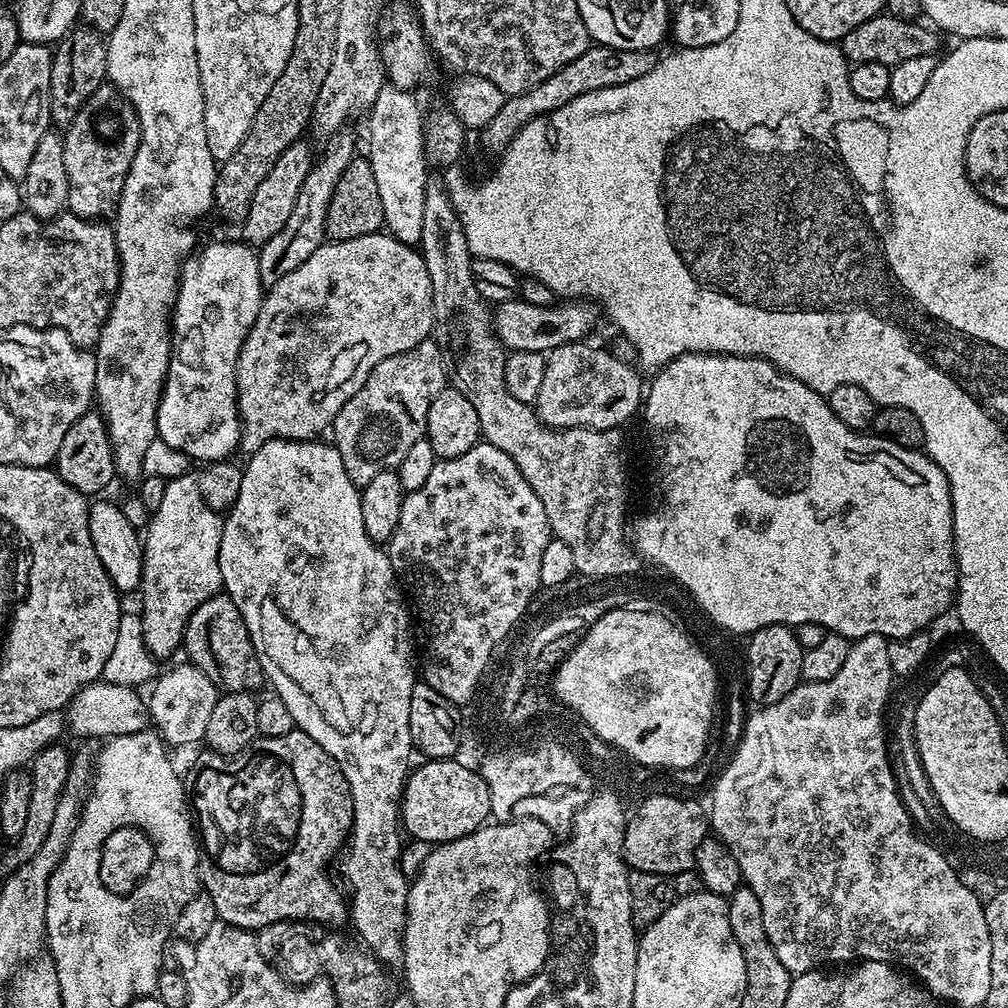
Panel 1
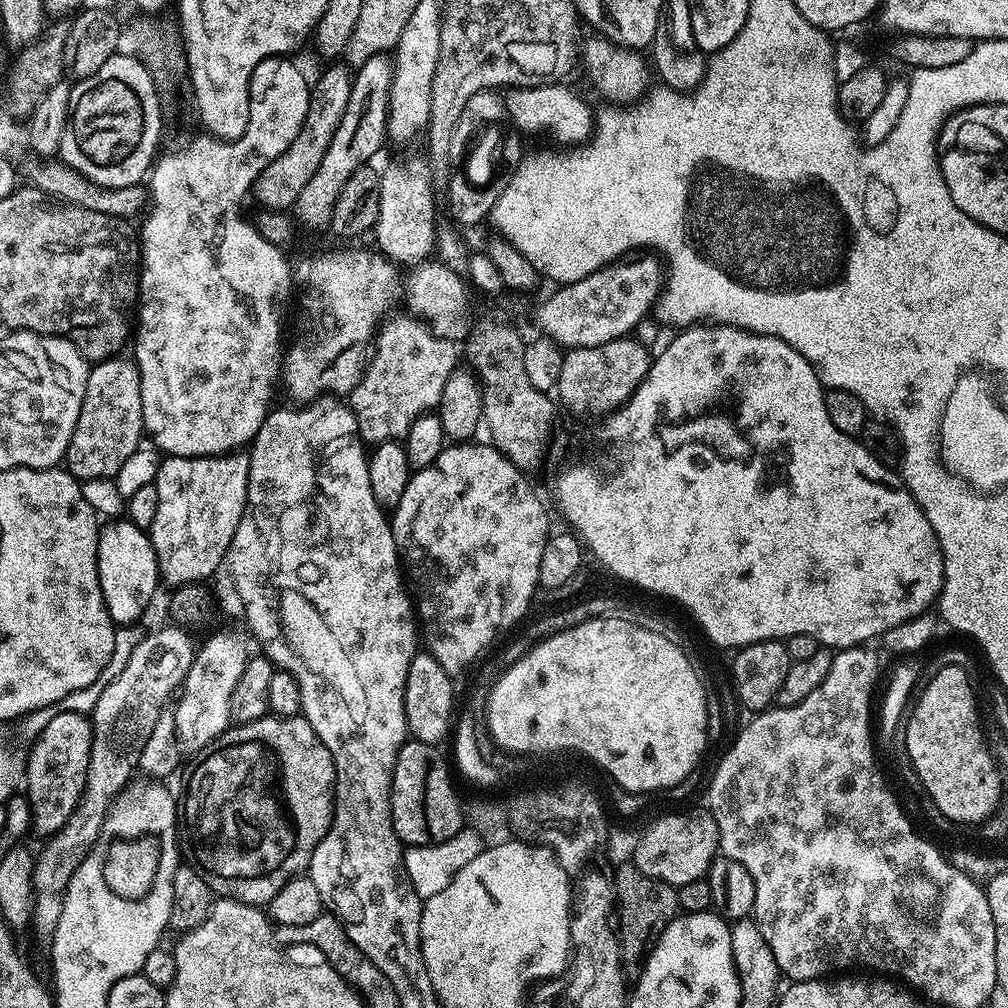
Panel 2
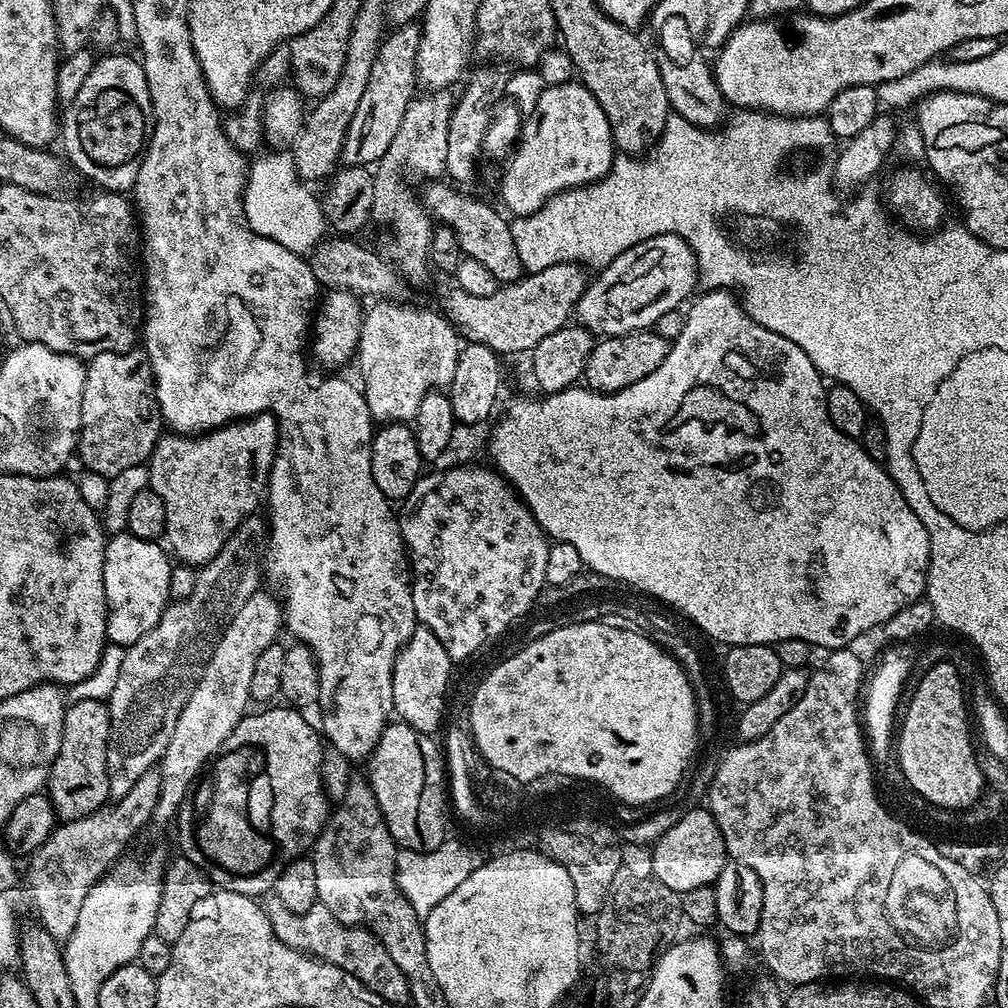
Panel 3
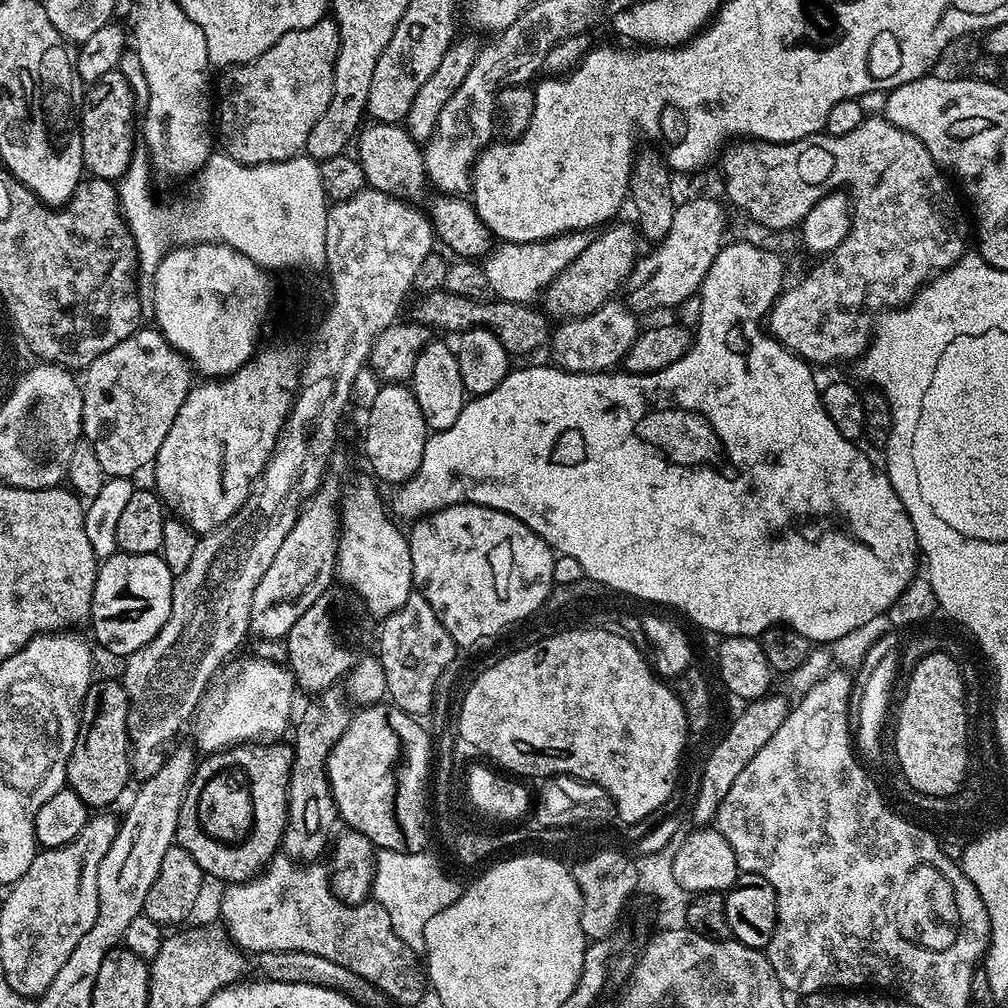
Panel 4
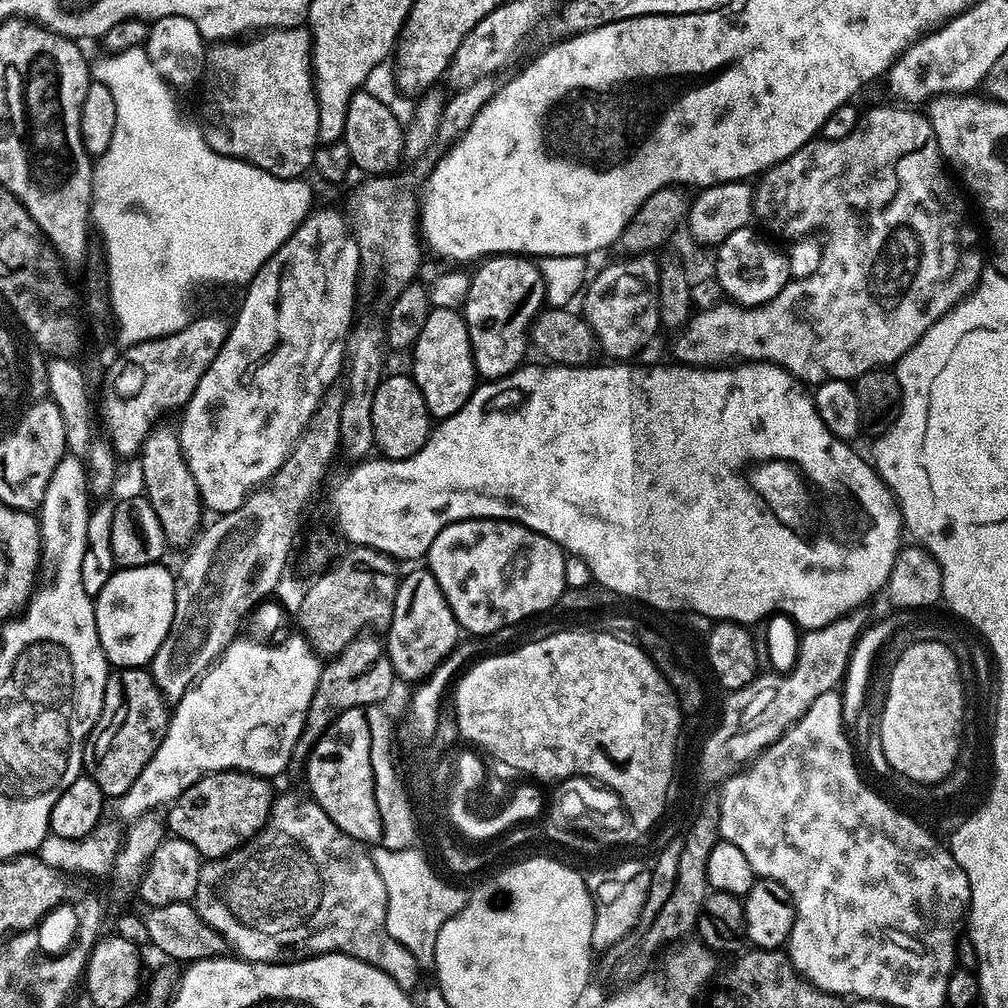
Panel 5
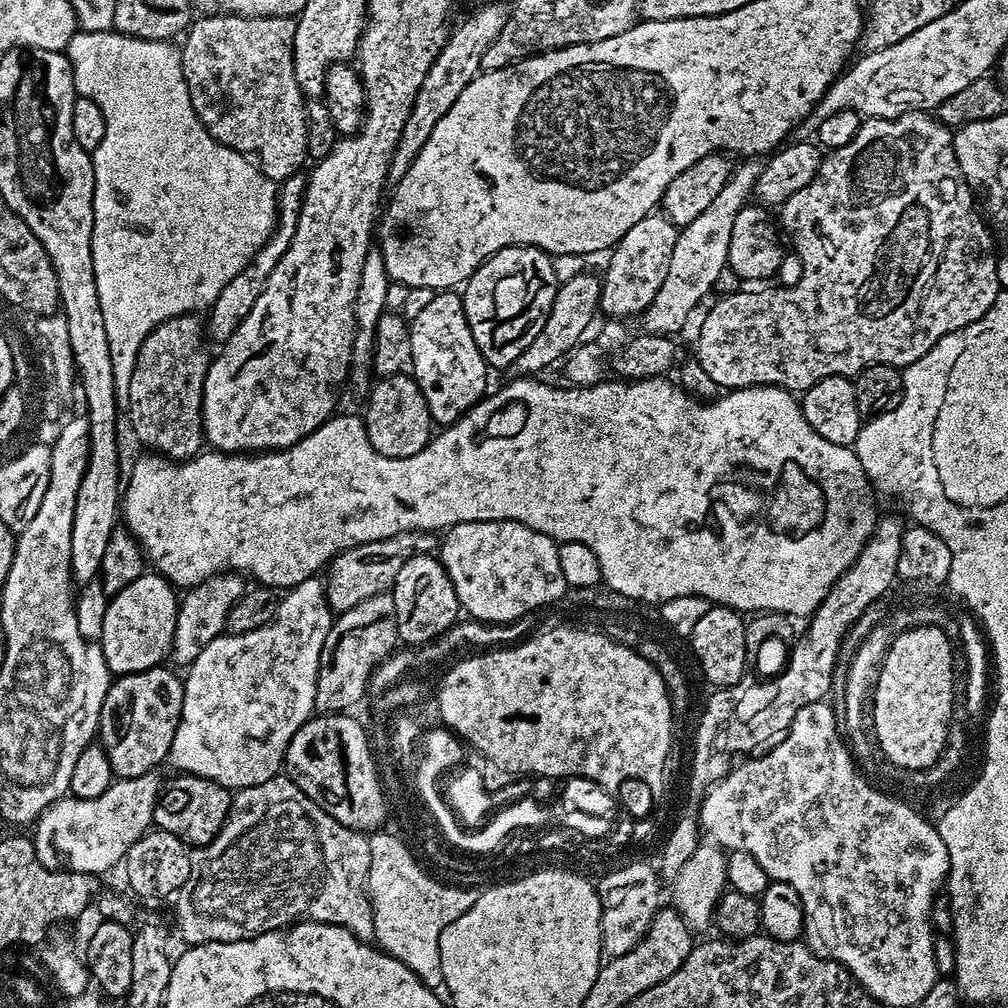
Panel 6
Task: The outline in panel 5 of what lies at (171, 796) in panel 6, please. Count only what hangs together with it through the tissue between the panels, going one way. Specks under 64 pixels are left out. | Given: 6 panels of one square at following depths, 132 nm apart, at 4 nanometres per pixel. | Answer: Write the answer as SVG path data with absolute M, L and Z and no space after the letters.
M210 772L207 776L201 776L196 780L186 791L184 791L177 800L172 801L170 807L167 809L168 816L166 815L166 828L173 836L177 836L180 840L189 840L200 851L201 857L208 860L219 860L221 856L229 856L234 849L239 848L240 845L245 844L251 836L259 832L260 827L268 821L268 811L272 809L272 802L274 799L274 791L267 779L262 776L255 776L249 772Z

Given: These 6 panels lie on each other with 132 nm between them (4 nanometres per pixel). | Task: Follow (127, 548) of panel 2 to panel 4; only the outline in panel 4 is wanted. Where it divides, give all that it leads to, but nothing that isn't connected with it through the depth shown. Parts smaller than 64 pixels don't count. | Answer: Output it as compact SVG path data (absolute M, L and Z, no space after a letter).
M116 551L96 569L96 594L94 597L94 621L96 620L96 640L104 648L112 648L119 658L129 655L130 650L146 646L154 633L166 622L170 599L170 577L166 562L155 552L150 554L130 554Z

